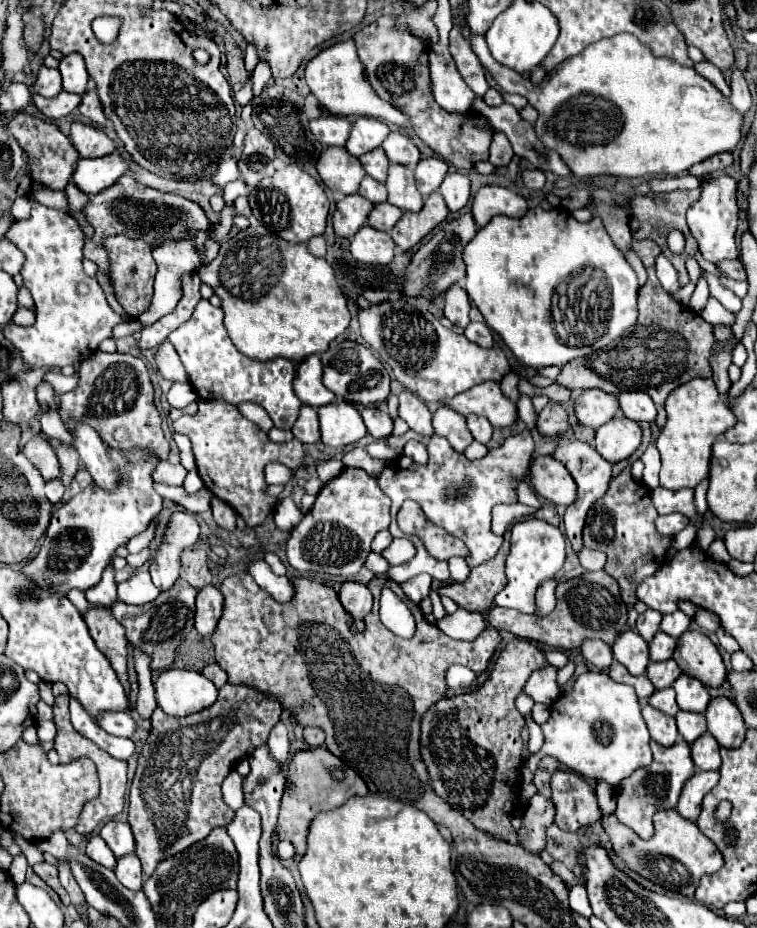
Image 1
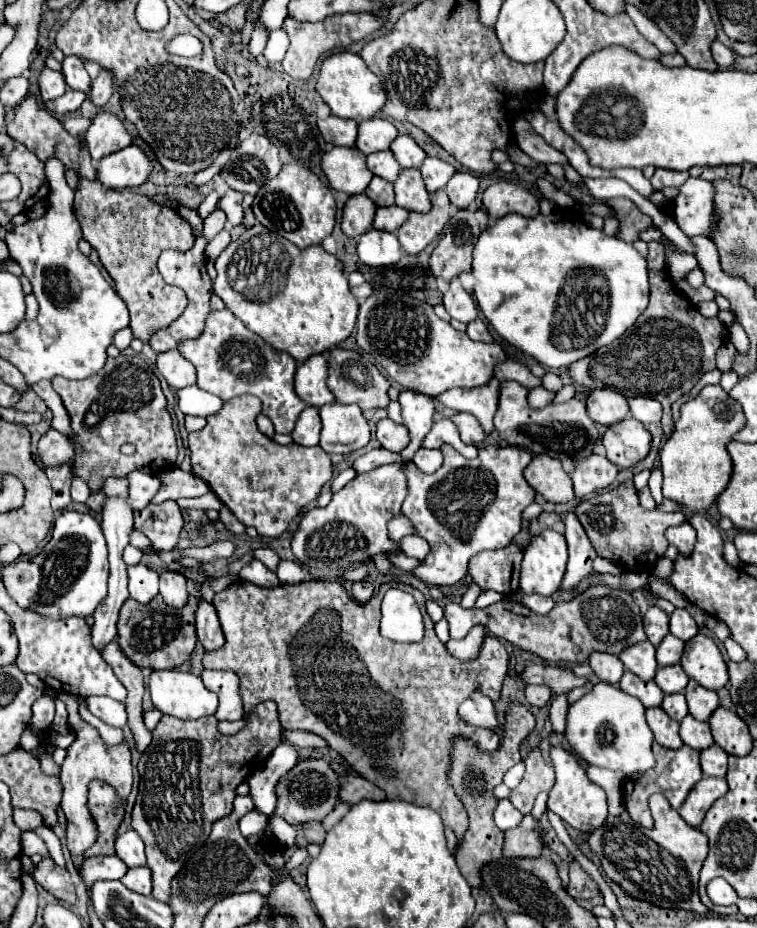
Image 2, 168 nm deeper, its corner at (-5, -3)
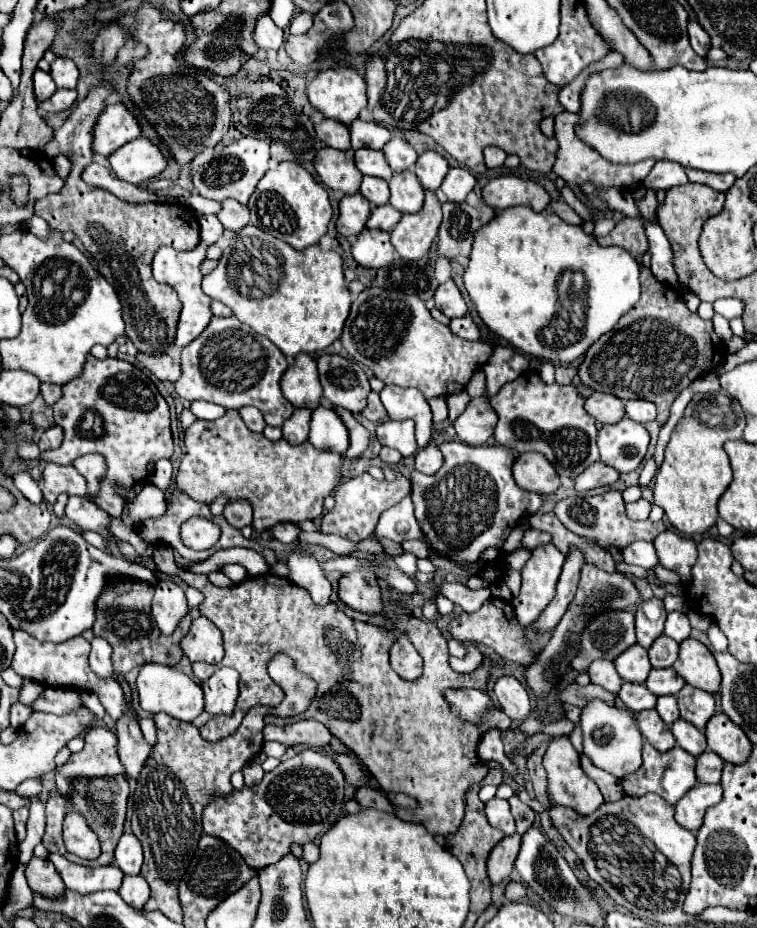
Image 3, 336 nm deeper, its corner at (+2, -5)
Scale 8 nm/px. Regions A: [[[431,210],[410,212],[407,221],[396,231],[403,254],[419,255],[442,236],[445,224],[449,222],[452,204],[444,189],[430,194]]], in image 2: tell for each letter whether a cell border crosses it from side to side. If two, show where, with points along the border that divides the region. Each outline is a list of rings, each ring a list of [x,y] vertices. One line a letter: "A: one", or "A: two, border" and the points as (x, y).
A: one

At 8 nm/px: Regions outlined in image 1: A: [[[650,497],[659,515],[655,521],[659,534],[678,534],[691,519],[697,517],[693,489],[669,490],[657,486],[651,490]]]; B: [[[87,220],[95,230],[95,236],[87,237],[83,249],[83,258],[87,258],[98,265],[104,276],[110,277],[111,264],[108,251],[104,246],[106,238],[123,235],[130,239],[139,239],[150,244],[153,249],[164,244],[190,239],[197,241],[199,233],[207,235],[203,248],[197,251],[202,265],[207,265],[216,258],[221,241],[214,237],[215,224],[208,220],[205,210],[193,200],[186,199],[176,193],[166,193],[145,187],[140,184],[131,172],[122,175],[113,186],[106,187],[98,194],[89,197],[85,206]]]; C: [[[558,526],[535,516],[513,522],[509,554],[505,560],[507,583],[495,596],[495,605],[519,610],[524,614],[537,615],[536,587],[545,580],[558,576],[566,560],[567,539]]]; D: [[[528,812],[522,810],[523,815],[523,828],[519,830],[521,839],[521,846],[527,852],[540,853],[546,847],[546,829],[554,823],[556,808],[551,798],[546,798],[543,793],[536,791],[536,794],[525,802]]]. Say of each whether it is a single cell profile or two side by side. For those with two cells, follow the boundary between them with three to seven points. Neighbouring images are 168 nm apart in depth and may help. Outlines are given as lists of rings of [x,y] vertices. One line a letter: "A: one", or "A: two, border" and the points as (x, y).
A: two, border (659, 515), (677, 511), (689, 520)
B: one
C: one
D: one

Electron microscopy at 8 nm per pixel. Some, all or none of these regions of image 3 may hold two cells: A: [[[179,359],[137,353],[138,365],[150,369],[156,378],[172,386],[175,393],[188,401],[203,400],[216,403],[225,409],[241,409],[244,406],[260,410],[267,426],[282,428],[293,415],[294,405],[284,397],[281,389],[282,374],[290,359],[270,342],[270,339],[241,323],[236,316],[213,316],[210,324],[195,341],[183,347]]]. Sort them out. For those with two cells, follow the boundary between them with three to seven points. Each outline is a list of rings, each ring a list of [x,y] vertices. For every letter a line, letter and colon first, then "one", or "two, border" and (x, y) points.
A: two, border (179, 359), (180, 376), (172, 385)

